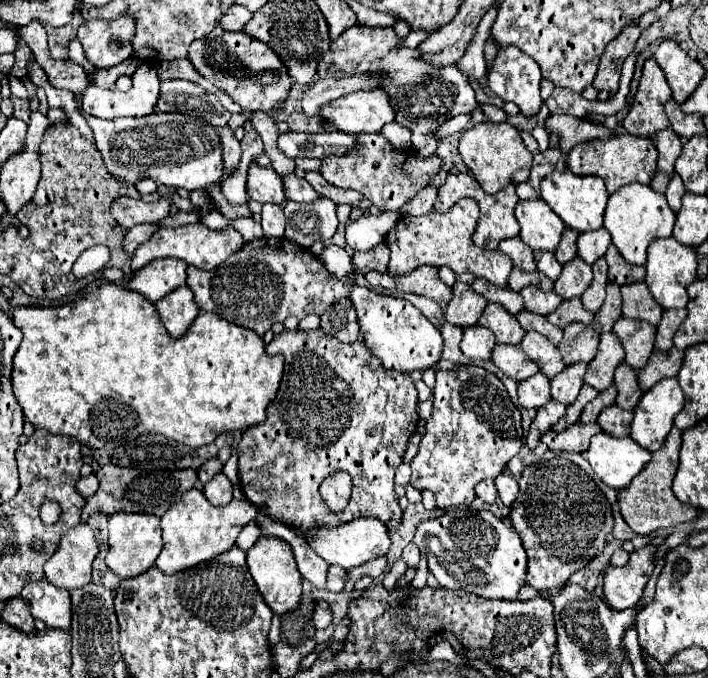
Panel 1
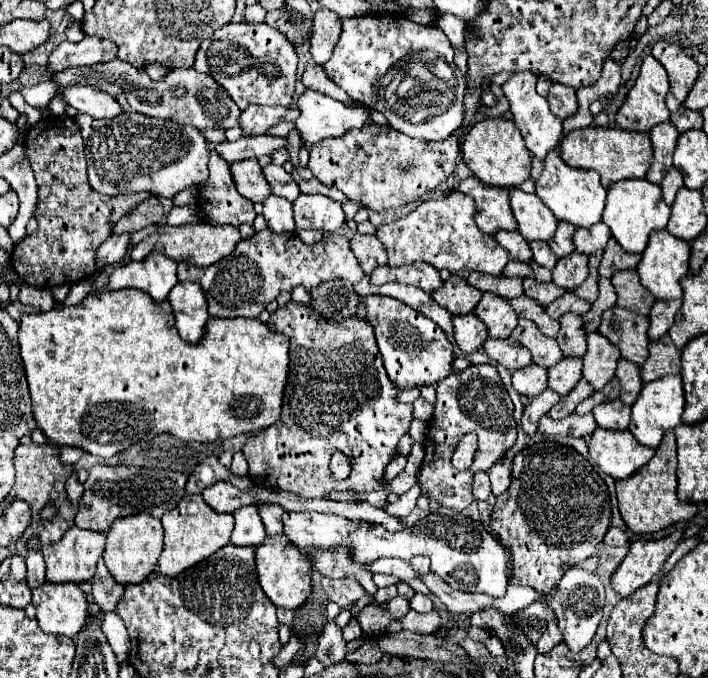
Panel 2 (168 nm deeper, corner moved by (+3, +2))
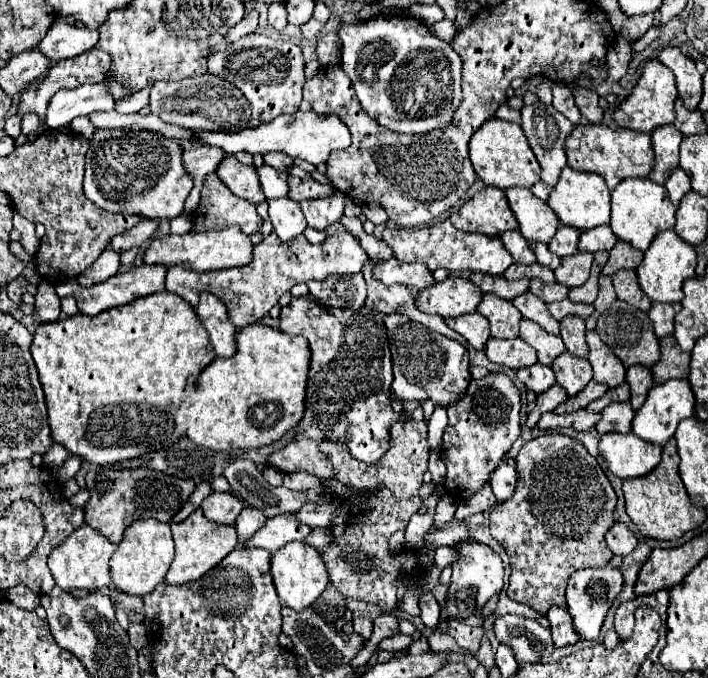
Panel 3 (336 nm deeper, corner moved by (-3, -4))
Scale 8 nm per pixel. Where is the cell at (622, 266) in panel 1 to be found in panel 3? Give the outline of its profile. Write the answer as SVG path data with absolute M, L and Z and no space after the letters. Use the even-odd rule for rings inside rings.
M617 241L617 245L609 251L609 261L603 267L603 275L615 275L621 269L637 269L643 261L643 253L635 251L629 243Z

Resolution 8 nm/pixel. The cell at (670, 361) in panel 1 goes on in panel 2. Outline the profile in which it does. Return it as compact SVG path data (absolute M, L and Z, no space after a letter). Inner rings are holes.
M665 335L649 345L649 357L641 367L641 377L645 383L659 379L663 375L677 375L681 371L681 351L673 345L671 337Z

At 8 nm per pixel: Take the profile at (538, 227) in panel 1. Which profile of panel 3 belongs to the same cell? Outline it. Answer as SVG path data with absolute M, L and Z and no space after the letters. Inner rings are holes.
M507 189L505 191L511 211L519 223L521 235L529 243L549 243L559 227L559 217L551 211L551 207L537 199L529 189Z

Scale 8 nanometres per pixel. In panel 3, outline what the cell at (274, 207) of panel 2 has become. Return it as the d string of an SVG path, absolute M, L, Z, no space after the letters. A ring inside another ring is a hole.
M287 197L269 201L269 219L271 219L273 227L275 227L275 233L283 241L295 239L307 227L305 215L303 215L299 203L293 201L293 199L287 199Z

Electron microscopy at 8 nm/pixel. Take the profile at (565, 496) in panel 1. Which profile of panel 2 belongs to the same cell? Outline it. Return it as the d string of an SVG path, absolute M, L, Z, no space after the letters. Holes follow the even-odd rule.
M551 441L535 443L515 455L511 485L491 511L491 529L511 551L511 577L539 593L551 591L563 577L563 565L591 557L609 523L609 491L601 475L575 449Z

